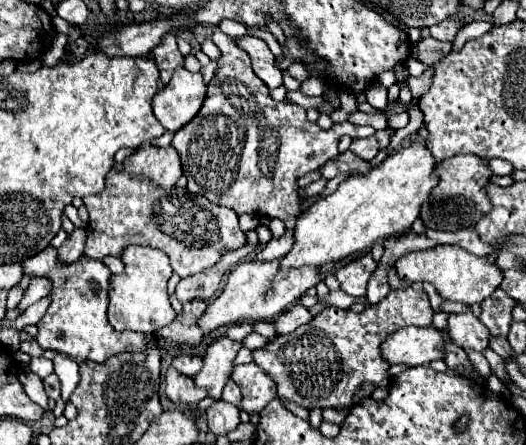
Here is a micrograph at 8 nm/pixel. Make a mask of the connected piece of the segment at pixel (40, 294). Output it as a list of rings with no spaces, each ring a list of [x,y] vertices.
[[[43,277],[31,279],[31,285],[29,285],[29,289],[25,291],[25,295],[23,295],[23,299],[21,299],[21,303],[19,303],[17,309],[19,309],[19,311],[25,311],[31,303],[47,297],[49,291],[51,291],[51,283],[49,283],[47,279],[43,279]]]

